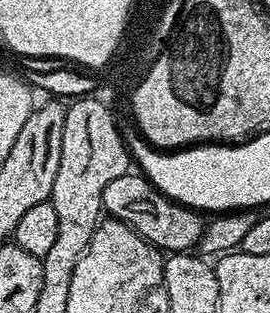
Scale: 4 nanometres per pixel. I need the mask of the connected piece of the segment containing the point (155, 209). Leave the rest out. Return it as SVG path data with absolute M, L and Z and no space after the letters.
M128 171L120 175L120 179L112 179L112 183L104 187L102 207L113 220L131 225L149 245L167 254L193 250L202 238L203 214L189 205L179 205L177 201L170 200L138 171Z

